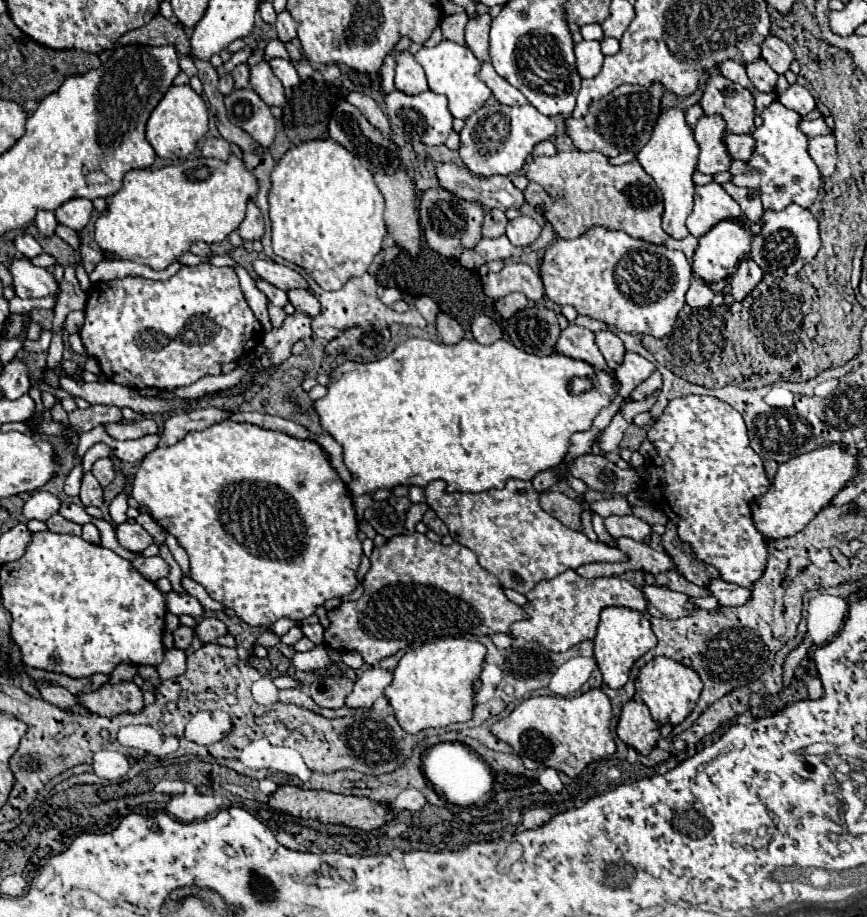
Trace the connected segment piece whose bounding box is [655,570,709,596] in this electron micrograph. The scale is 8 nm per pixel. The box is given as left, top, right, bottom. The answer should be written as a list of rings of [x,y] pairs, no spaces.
[[[667,570],[667,572],[657,574],[655,584],[663,586],[663,588],[669,588],[669,590],[675,590],[675,592],[683,592],[687,596],[709,596],[707,588],[699,588],[699,586],[687,582],[677,570]]]

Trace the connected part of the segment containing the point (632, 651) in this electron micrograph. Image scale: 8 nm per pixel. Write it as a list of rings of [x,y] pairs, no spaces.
[[[609,606],[601,612],[601,622],[597,626],[595,636],[595,660],[599,670],[603,672],[603,680],[609,688],[621,688],[629,680],[629,670],[633,662],[643,656],[647,650],[655,648],[657,638],[651,630],[649,620],[639,610]]]

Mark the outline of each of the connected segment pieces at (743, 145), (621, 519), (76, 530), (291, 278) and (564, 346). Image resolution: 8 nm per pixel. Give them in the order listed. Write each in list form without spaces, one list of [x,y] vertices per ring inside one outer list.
[[[729,134],[725,136],[727,150],[731,152],[733,160],[747,162],[755,152],[755,138],[751,134]]]
[[[607,516],[605,528],[613,538],[627,536],[633,540],[647,540],[651,536],[651,528],[635,516]]]
[[[55,514],[47,520],[47,526],[51,532],[57,532],[57,534],[75,534],[75,536],[81,536],[81,526],[71,522],[71,520],[65,520],[63,516]]]
[[[253,260],[253,270],[267,282],[271,282],[273,286],[281,288],[281,290],[291,290],[291,288],[309,288],[307,282],[303,280],[303,276],[287,266],[281,266],[273,260]]]
[[[569,324],[559,340],[557,340],[557,346],[555,350],[557,352],[563,352],[565,356],[571,356],[571,358],[577,358],[577,360],[587,360],[589,364],[593,364],[595,368],[601,368],[601,370],[611,370],[603,358],[603,354],[599,352],[599,348],[595,348],[595,336],[591,330],[583,328],[583,326],[577,326],[577,324]]]

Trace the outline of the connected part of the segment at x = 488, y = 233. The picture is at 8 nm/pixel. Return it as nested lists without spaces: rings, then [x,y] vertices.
[[[489,210],[489,212],[485,212],[483,236],[485,238],[495,238],[495,236],[505,234],[505,224],[507,224],[505,212],[501,212],[501,210]]]

